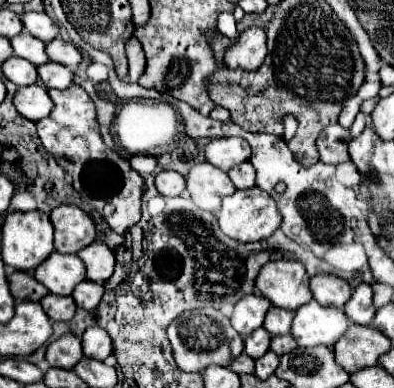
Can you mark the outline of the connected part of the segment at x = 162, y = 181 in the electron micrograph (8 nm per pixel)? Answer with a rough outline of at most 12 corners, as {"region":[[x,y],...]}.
{"region":[[163,170],[155,178],[161,196],[181,196],[185,178]]}

